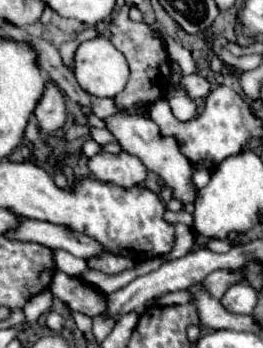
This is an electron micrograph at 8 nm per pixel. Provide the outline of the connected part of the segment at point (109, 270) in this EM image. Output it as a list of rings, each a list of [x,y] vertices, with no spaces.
[[[114,253],[94,255],[94,257],[86,259],[86,263],[88,263],[90,269],[102,271],[106,275],[116,275],[116,273],[122,273],[126,269],[136,269],[136,263],[132,259],[122,257],[122,255],[114,255]]]

